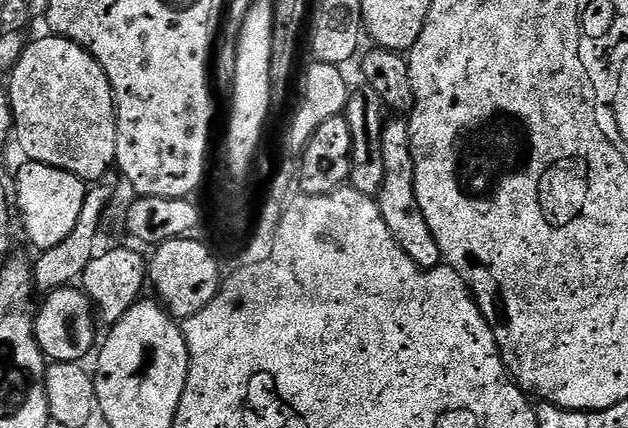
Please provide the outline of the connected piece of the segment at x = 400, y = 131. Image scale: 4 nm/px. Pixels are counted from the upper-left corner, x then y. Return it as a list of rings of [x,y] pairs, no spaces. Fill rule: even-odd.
[[[391,119],[384,123],[381,136],[382,153],[385,157],[385,182],[377,197],[381,218],[385,222],[385,226],[389,226],[393,238],[401,246],[401,250],[405,250],[407,257],[418,268],[424,270],[438,268],[443,260],[443,255],[437,246],[437,238],[433,238],[433,230],[429,230],[429,222],[425,222],[425,214],[421,214],[421,206],[417,206],[411,126],[406,119]]]

